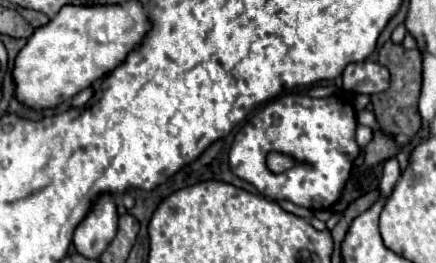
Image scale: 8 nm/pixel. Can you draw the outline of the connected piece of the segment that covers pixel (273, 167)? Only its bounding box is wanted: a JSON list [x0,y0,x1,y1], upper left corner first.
[266,152,296,173]

